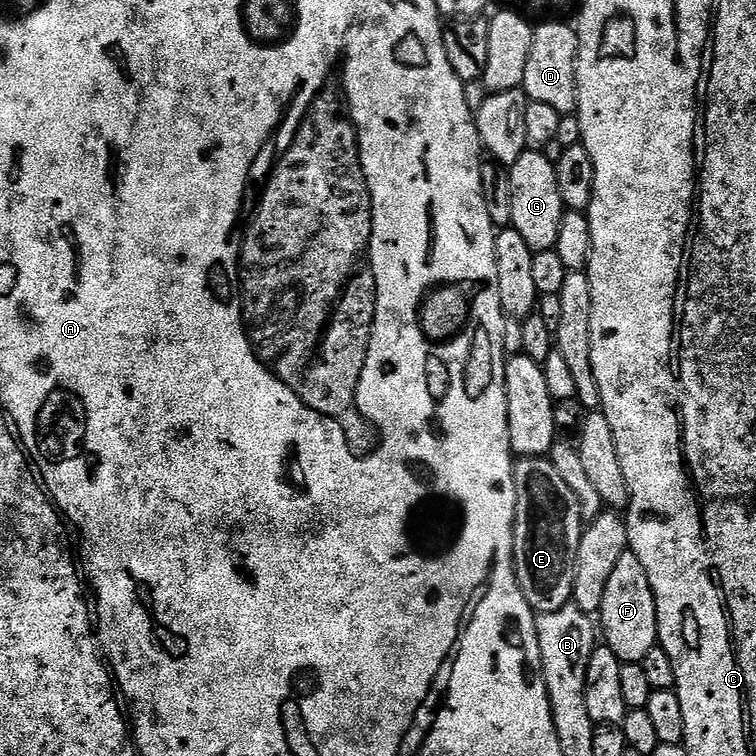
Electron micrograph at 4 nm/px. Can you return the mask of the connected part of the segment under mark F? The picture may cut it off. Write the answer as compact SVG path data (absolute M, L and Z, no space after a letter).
M631 550L624 552L622 558L618 558L618 566L614 566L610 582L606 582L606 594L602 597L598 624L602 629L603 643L610 650L614 650L621 664L641 663L646 654L650 654L650 650L657 647L656 599L642 562L638 562Z

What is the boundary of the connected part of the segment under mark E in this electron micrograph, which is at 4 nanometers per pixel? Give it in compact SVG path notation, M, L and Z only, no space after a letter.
M525 456L517 459L514 467L518 502L516 503L516 527L512 538L512 554L516 558L516 577L522 594L533 612L537 614L557 612L572 604L576 562L570 551L570 544L568 548L568 540L564 537L564 528L572 527L575 516L582 511L580 498L574 490L570 490L566 478L562 478L562 474L554 470L551 459L543 456Z

